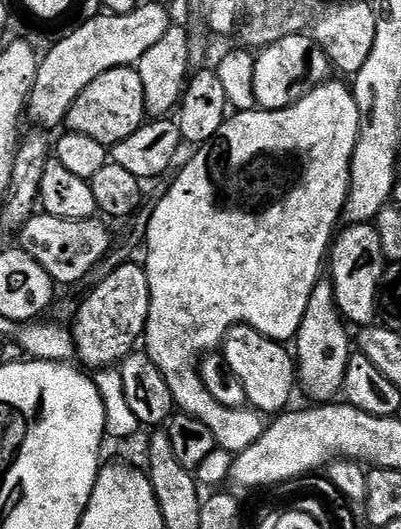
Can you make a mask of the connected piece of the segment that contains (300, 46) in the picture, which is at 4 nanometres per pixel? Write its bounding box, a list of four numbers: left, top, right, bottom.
[253,34,329,112]

